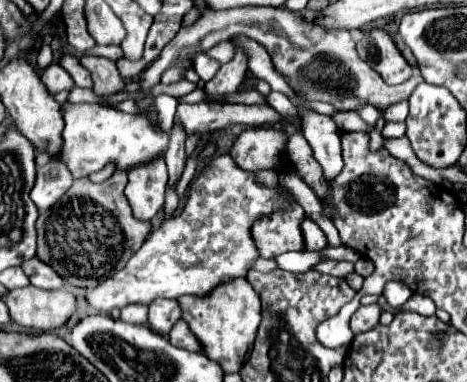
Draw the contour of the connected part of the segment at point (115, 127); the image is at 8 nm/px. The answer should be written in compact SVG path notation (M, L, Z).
M71 104L63 106L65 128L61 144L61 162L67 164L75 178L89 176L91 172L101 170L107 162L115 162L117 168L129 170L131 166L151 162L167 150L169 136L153 128L143 116L125 114L109 106L99 104Z

